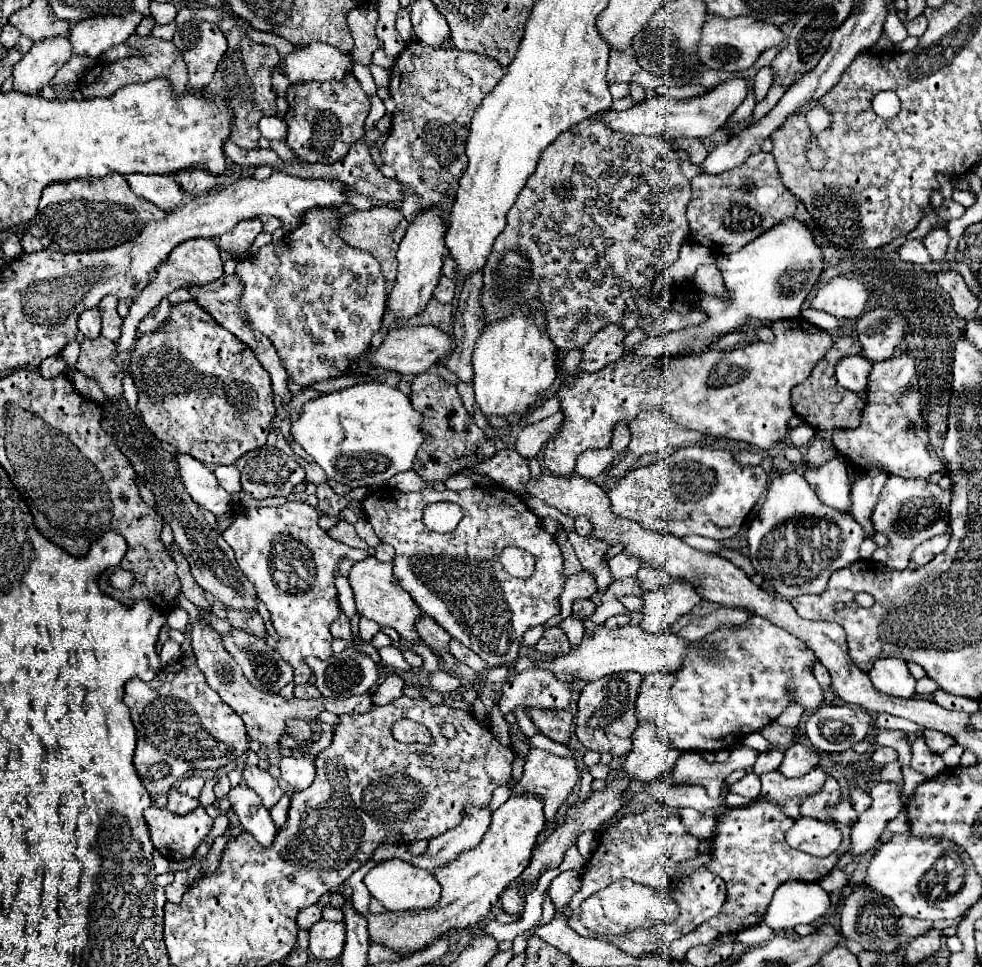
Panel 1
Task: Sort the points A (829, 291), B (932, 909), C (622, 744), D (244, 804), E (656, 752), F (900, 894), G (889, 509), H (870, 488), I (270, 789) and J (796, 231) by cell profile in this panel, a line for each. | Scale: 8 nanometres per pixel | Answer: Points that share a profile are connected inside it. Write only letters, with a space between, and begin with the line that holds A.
A
B F
C
D
E
G
H
I
J

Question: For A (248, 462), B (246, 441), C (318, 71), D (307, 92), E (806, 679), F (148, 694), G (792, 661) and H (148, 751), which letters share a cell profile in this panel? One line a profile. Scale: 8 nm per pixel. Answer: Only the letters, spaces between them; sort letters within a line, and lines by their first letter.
A
B
C
D
E G
F H

